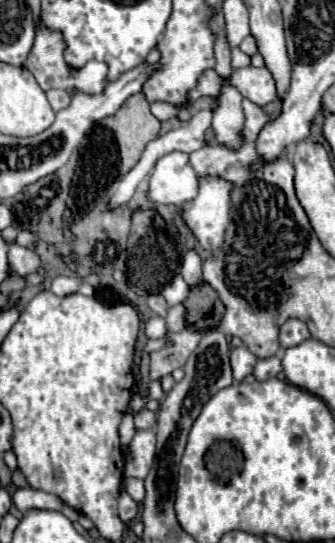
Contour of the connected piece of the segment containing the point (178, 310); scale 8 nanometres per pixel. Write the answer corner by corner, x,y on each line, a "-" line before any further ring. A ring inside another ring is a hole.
176,305
168,311
166,317
168,331
180,331
184,329
184,305

